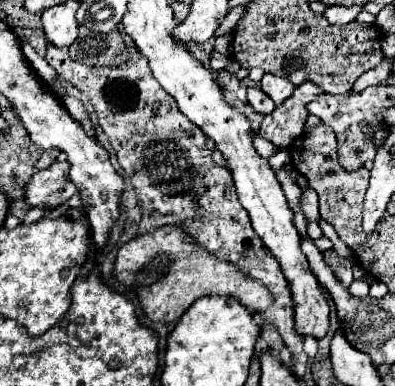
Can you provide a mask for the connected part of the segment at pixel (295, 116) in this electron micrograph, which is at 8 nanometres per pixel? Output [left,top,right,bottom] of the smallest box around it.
[260,82,324,148]

